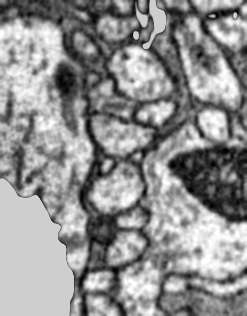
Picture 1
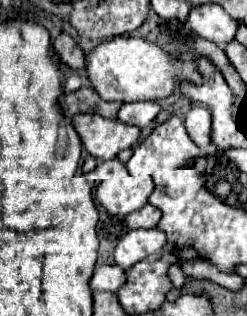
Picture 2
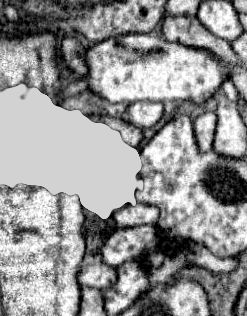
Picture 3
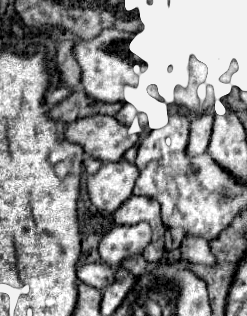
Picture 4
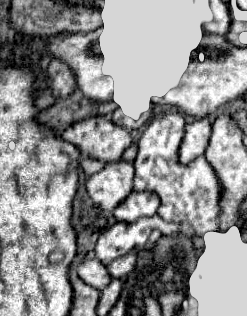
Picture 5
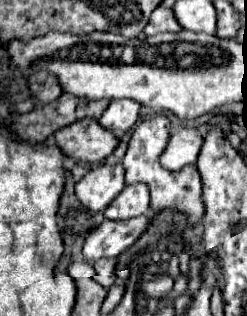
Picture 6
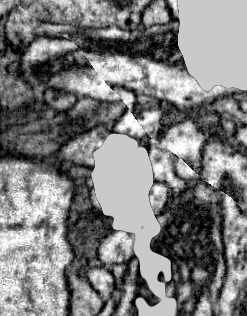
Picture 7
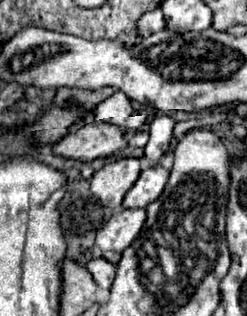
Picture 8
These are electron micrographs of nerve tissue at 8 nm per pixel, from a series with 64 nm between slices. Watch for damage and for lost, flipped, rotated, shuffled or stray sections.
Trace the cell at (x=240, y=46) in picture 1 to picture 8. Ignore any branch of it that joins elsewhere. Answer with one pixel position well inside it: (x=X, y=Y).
(x=183, y=12)

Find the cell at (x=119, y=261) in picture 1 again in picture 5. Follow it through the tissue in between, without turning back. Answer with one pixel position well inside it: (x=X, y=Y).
(x=124, y=238)

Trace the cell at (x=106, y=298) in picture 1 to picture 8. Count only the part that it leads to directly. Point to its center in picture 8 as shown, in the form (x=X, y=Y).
(x=80, y=291)

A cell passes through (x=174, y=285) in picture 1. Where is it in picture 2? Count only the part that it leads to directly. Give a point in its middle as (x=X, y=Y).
(x=178, y=278)

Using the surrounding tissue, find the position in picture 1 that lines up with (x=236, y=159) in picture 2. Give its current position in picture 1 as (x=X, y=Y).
(x=246, y=160)

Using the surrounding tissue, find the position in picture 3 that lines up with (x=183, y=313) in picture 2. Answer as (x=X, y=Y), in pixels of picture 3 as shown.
(x=172, y=312)

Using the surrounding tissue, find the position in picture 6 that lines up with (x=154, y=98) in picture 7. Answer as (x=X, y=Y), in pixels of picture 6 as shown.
(x=154, y=108)

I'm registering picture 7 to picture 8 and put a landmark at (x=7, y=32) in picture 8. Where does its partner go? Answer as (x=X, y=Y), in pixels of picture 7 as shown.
(x=25, y=39)

